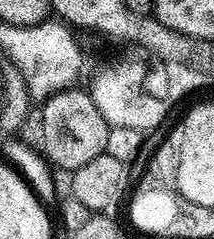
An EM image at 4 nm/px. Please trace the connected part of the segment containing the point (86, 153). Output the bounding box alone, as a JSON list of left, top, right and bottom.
[41,87,111,171]

